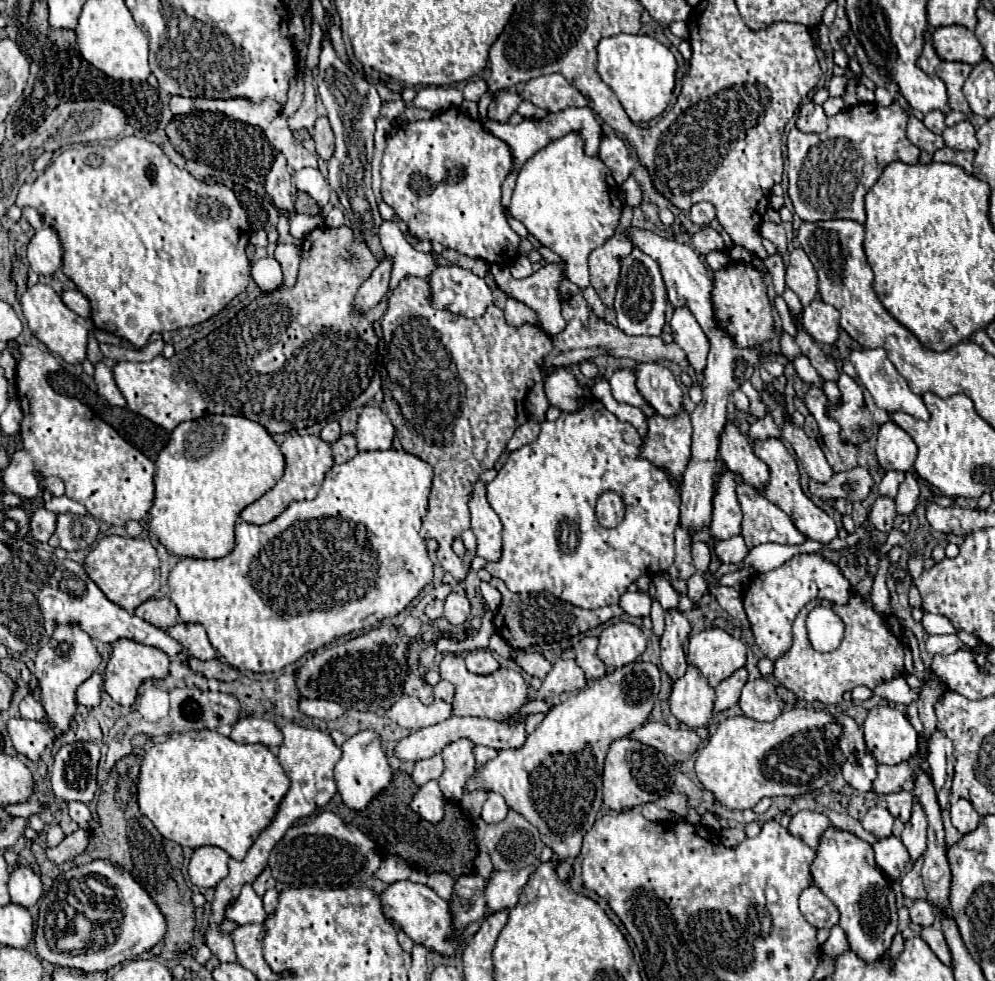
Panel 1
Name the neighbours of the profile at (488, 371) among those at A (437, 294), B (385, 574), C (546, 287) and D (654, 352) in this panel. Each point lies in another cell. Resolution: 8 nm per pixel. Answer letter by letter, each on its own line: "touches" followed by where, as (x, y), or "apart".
A: touches (448, 309)
B: touches (430, 486)
C: touches (544, 330)
D: touches (549, 353)

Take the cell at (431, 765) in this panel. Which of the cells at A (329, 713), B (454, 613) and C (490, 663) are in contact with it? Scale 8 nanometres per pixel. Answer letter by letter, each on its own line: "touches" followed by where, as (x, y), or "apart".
A: apart
B: apart
C: apart

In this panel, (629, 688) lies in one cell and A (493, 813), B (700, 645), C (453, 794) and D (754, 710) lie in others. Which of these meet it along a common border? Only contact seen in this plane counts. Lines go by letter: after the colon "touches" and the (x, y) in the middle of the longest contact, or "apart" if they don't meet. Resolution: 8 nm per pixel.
A: touches (502, 797)
B: apart
C: touches (468, 778)
D: apart

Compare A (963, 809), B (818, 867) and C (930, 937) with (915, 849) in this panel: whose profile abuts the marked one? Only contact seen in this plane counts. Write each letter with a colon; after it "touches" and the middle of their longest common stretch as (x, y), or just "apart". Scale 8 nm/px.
A: apart
B: apart
C: apart

